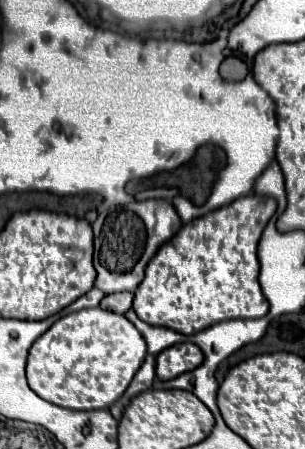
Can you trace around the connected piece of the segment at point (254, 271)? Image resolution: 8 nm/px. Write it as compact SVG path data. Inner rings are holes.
M250 193L232 201L230 205L210 211L186 225L180 227L178 235L166 241L156 255L150 259L146 267L146 277L134 291L134 305L132 309L138 311L138 317L150 325L160 325L174 329L182 335L198 333L218 321L226 319L256 319L268 313L268 301L262 295L258 283L258 257L256 247L260 235L268 223L268 219L276 211L276 201L272 197L262 197Z

